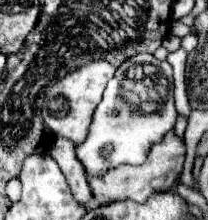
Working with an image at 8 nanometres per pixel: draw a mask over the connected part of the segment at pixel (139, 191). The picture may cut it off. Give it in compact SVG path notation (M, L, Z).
M170 130L170 134L166 134L166 138L162 138L162 142L156 142L148 154L148 160L140 166L130 166L130 164L122 164L118 168L110 168L104 176L100 178L88 178L88 184L92 188L92 194L96 196L98 204L108 204L114 200L136 200L136 202L146 202L150 198L150 194L158 192L158 190L172 190L174 182L178 180L180 172L182 172L182 164L184 164L184 156L186 156L186 144L184 138L178 138L174 130Z

